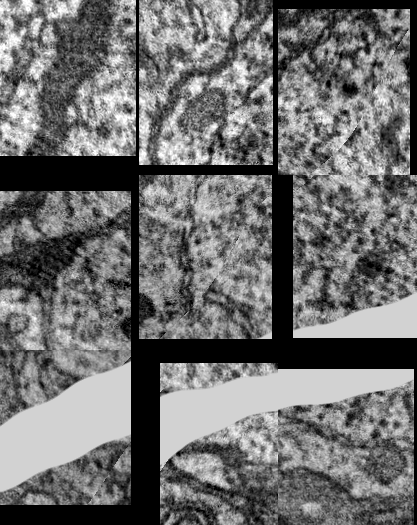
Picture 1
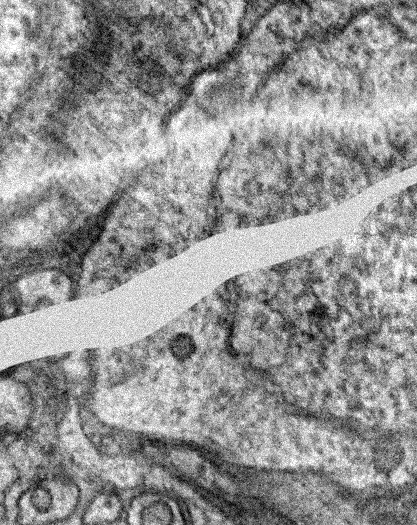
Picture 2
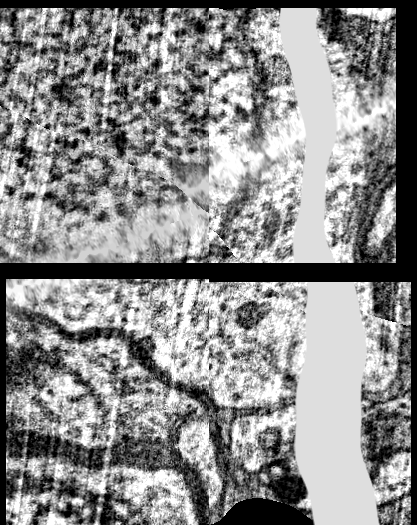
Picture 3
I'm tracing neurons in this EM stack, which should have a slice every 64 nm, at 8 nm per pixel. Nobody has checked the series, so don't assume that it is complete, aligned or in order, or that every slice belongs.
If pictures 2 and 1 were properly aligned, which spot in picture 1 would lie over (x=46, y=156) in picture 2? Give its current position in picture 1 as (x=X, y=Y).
(x=31, y=124)

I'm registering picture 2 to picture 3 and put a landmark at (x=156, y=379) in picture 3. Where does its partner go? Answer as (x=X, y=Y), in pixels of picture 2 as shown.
(x=123, y=175)

